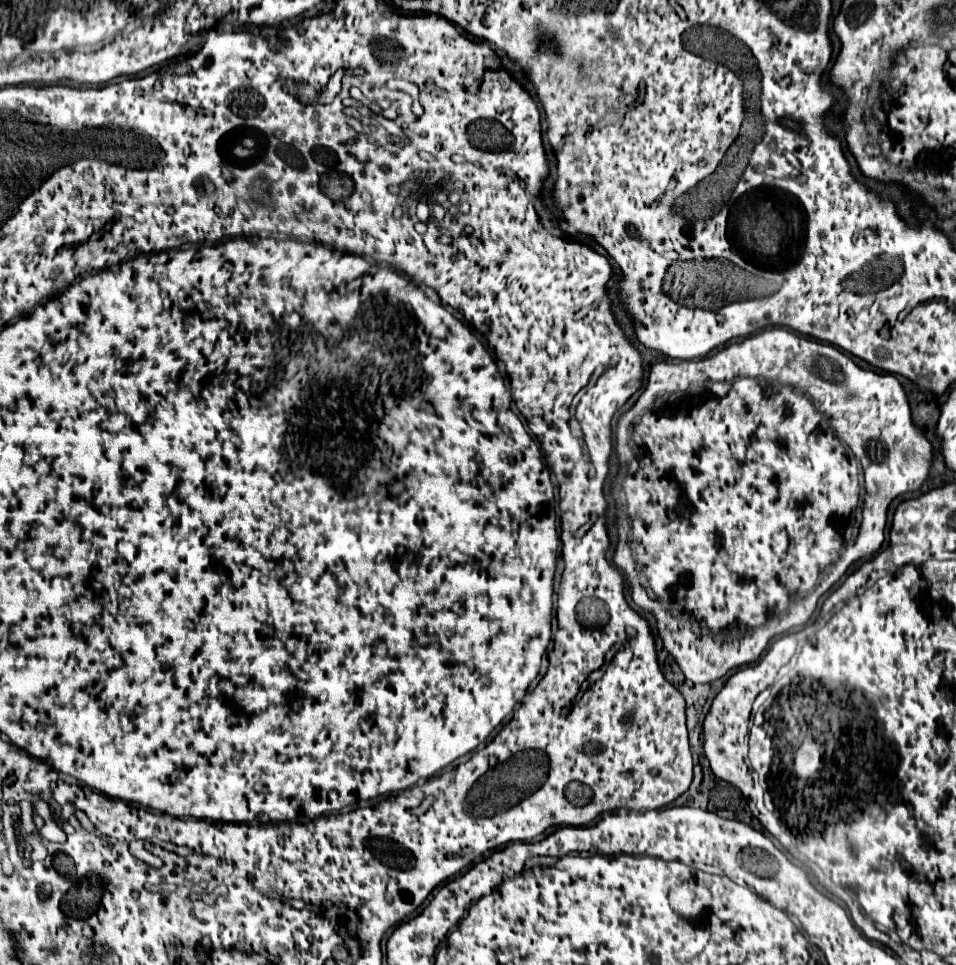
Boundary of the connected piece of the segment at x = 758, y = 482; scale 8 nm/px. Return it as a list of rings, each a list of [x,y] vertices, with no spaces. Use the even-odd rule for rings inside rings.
[[[770,328],[770,330],[764,330],[756,336],[750,336],[746,340],[742,340],[740,344],[732,344],[720,352],[716,352],[714,356],[710,358],[704,358],[704,360],[692,360],[692,362],[662,362],[662,364],[656,364],[652,366],[652,372],[650,372],[650,384],[648,388],[644,390],[644,394],[638,398],[638,402],[634,404],[634,408],[630,412],[626,412],[622,418],[620,418],[620,424],[618,424],[620,430],[628,430],[628,436],[634,444],[632,452],[634,452],[634,458],[628,462],[628,472],[622,480],[618,480],[618,484],[614,486],[614,496],[618,498],[616,492],[624,492],[618,500],[618,546],[616,546],[616,552],[614,552],[614,564],[626,574],[628,582],[630,582],[630,592],[632,592],[632,600],[634,604],[640,608],[640,610],[646,610],[650,614],[654,614],[656,618],[656,628],[658,628],[658,634],[664,642],[664,648],[674,656],[674,660],[680,664],[684,676],[694,682],[694,684],[708,684],[708,682],[714,682],[718,678],[722,678],[728,670],[732,668],[738,668],[738,666],[744,666],[748,662],[756,662],[760,658],[760,654],[766,650],[768,642],[772,636],[778,636],[780,632],[776,630],[776,614],[784,612],[788,608],[790,602],[796,604],[796,608],[804,610],[800,612],[806,614],[810,618],[812,610],[816,608],[816,602],[818,598],[828,592],[844,574],[846,570],[850,568],[850,564],[854,564],[856,560],[860,558],[868,558],[872,556],[884,542],[884,526],[886,526],[886,510],[890,506],[890,502],[898,496],[898,494],[904,494],[904,492],[914,492],[918,490],[924,480],[928,478],[930,474],[930,460],[932,460],[932,446],[930,442],[918,432],[918,428],[912,424],[912,416],[910,416],[910,406],[908,406],[908,398],[906,398],[906,392],[902,388],[902,384],[892,376],[892,374],[878,374],[878,372],[872,372],[872,370],[862,370],[858,368],[850,356],[846,356],[844,352],[840,352],[838,348],[830,346],[830,344],[822,344],[822,342],[816,342],[816,340],[808,340],[808,338],[802,338],[786,328]],[[626,420],[638,420],[634,426],[626,426]],[[855,515],[861,517],[861,521],[855,520]],[[806,592],[806,598],[802,600],[796,600],[796,594],[804,594]]]

